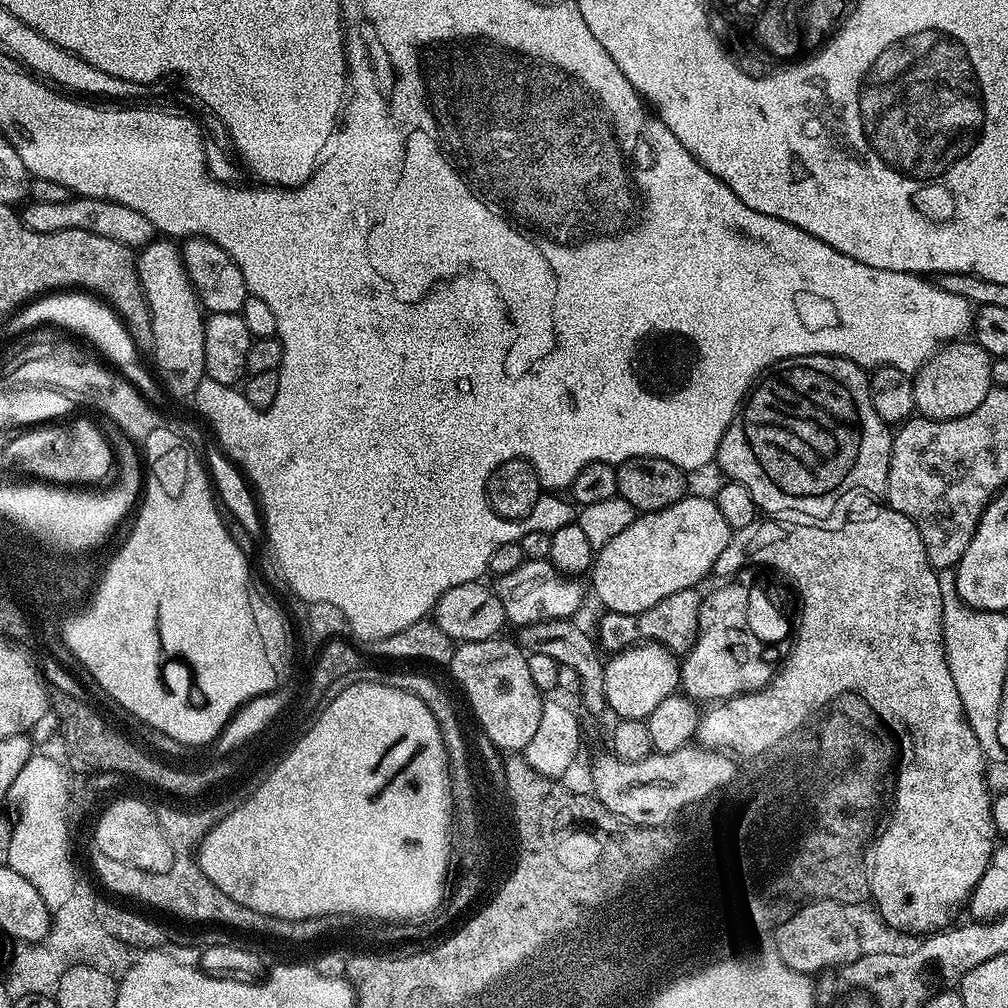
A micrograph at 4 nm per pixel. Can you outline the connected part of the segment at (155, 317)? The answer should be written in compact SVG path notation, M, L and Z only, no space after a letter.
M157 238L136 256L136 269L140 275L140 285L144 288L144 299L148 312L152 315L151 355L156 355L156 368L159 379L169 397L195 397L196 387L206 376L206 313L200 297L192 286L188 271L184 268L181 249L176 248L171 239Z

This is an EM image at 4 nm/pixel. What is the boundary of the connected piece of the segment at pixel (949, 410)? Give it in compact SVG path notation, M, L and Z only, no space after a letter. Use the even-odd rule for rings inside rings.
M953 342L935 352L915 373L914 402L916 412L927 420L949 420L962 418L975 410L986 398L986 394L994 387L990 378L990 366L993 356L975 342Z

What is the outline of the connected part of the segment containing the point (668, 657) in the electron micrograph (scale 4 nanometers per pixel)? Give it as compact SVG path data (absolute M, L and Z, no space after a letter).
M651 642L615 653L604 666L607 711L621 720L647 721L654 709L680 688L680 665L681 661L668 649Z

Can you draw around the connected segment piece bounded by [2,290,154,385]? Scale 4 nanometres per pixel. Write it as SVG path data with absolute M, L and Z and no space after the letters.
M60 290L55 294L45 294L23 305L3 325L2 332L10 332L12 330L12 342L26 342L27 332L30 330L42 330L44 322L48 322L50 318L88 334L90 338L94 338L100 344L101 348L105 348L105 351L114 352L121 367L128 369L129 373L134 374L134 378L144 385L154 377L151 371L147 371L140 365L141 349L136 347L123 320L103 300L91 294L85 294L80 290Z

